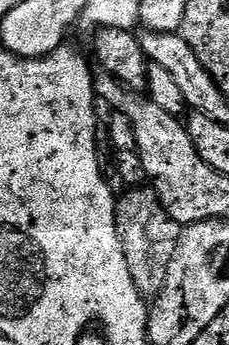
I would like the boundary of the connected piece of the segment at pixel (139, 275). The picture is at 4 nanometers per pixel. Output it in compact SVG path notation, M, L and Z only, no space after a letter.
M141 186L127 189L123 197L122 195L115 201L114 215L116 216L117 235L120 236L120 242L124 245L124 256L128 260L128 272L132 272L132 280L136 284L136 288L141 292L143 298L153 300L157 298L160 292L164 292L164 284L168 280L168 268L172 265L172 256L176 252L176 244L179 240L181 226L177 222L172 222L167 216L167 210L160 204L159 196L148 186Z

